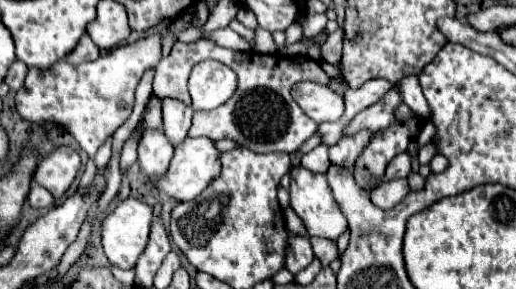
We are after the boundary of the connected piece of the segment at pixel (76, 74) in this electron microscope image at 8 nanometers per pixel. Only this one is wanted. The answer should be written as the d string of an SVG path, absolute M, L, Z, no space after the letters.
M152 33L150 37L138 39L136 43L116 47L110 53L102 53L96 61L80 65L58 61L50 69L30 69L24 87L16 91L16 111L20 113L20 117L32 123L48 121L62 125L66 133L70 133L88 153L90 160L82 174L77 189L79 193L86 193L94 179L97 171L94 157L98 147L108 137L112 137L114 131L130 117L134 107L134 91L142 73L150 67L156 67L158 61L160 33Z

